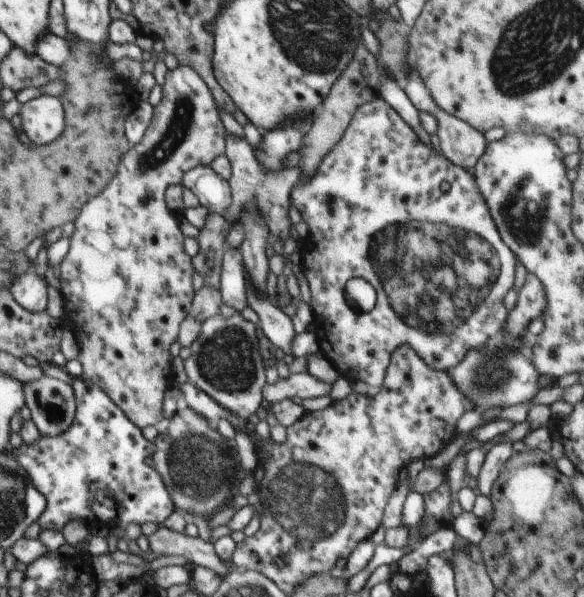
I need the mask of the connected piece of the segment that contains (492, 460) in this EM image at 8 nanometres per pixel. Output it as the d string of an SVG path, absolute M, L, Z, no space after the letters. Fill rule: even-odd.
M502 442L488 451L484 463L478 475L476 492L489 497L493 490L493 485L499 479L500 472L503 470L505 463L515 453L512 443Z

